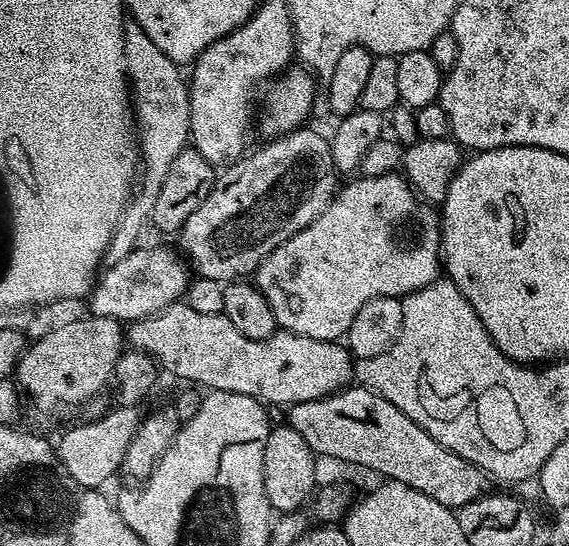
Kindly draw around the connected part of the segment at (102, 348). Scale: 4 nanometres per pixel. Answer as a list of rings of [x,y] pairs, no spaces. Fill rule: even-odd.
[[[94,314],[74,318],[27,345],[16,367],[16,382],[25,397],[27,394],[34,398],[34,406],[40,413],[62,414],[108,386],[123,349],[122,322]]]

